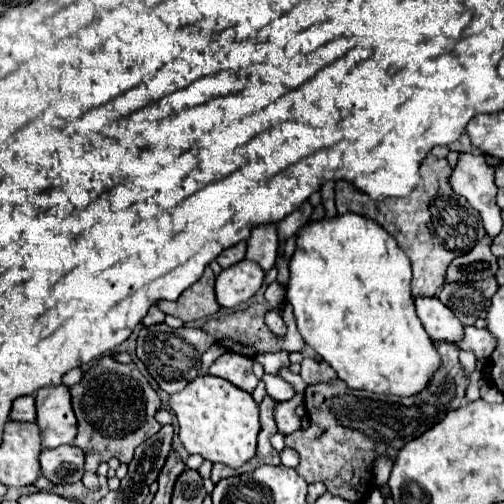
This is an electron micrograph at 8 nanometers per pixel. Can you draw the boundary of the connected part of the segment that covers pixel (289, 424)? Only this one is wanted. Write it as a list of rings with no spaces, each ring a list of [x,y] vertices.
[[[295,394],[292,400],[280,402],[276,408],[276,424],[282,434],[292,434],[300,430],[300,416],[296,414],[296,407],[304,402],[304,395]]]

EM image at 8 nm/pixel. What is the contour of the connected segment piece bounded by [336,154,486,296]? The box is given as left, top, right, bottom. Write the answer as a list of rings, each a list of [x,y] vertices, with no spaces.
[[[432,154],[426,156],[424,164],[428,168],[422,168],[422,180],[406,198],[388,198],[382,202],[372,202],[364,192],[360,192],[352,182],[338,180],[336,182],[336,208],[338,214],[344,212],[356,212],[362,214],[374,222],[378,222],[388,234],[392,234],[400,248],[406,252],[406,256],[412,262],[412,296],[434,296],[436,290],[444,284],[446,266],[452,258],[458,254],[468,252],[482,236],[486,236],[482,228],[482,218],[470,204],[462,198],[458,198],[450,186],[450,164],[446,158],[434,158]]]

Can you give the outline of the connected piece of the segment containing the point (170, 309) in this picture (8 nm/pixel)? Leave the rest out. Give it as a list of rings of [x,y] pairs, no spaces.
[[[208,266],[202,274],[202,278],[192,284],[190,288],[186,288],[186,292],[182,292],[182,296],[176,302],[168,302],[162,300],[158,302],[160,310],[166,314],[172,314],[184,322],[194,322],[198,318],[206,318],[206,316],[214,316],[220,310],[220,304],[216,300],[214,294],[214,272]]]

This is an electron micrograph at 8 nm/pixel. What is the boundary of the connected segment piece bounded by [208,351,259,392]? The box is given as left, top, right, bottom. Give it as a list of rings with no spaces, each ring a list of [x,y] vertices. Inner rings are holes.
[[[226,351],[210,368],[208,374],[224,378],[234,386],[252,392],[259,383],[259,379],[252,374],[253,359]]]

